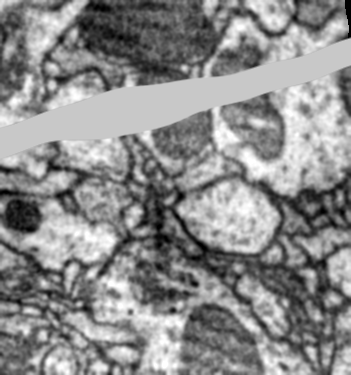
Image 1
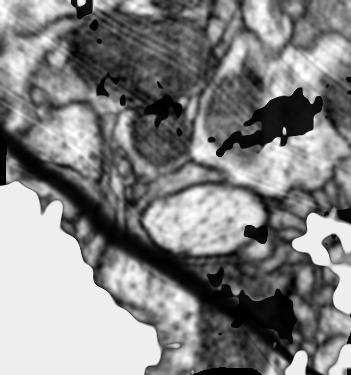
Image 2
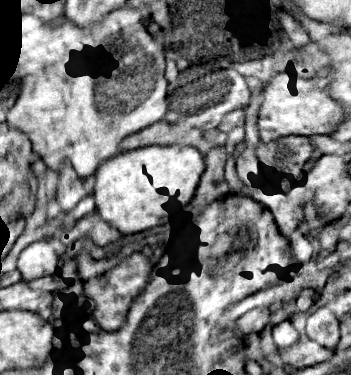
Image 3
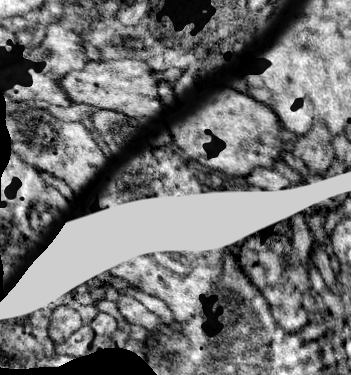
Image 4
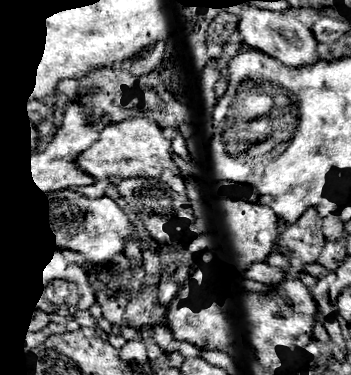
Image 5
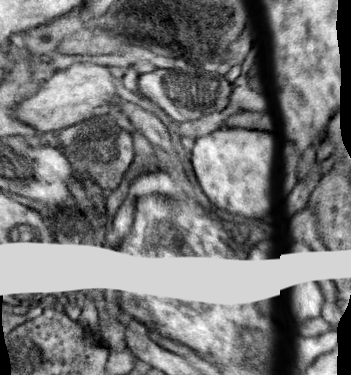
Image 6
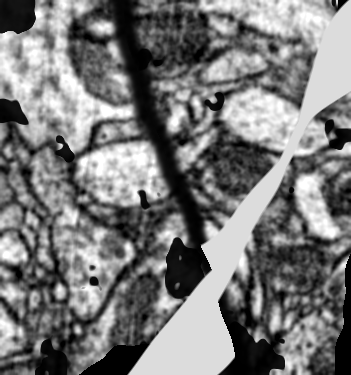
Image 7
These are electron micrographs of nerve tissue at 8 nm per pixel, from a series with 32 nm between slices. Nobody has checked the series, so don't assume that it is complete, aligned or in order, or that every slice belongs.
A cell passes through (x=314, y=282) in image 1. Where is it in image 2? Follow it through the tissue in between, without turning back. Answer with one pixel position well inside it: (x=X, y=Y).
(x=304, y=279)

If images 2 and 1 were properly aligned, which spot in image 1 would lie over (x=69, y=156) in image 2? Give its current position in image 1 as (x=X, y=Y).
(x=85, y=160)

